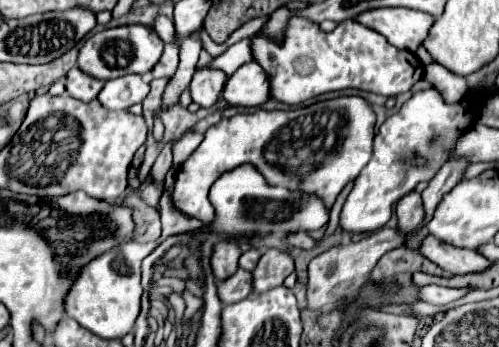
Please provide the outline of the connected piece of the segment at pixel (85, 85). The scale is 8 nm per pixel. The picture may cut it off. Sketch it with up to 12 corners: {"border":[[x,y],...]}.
{"border":[[80,72],[66,76],[66,90],[82,102],[100,94],[102,80]]}

